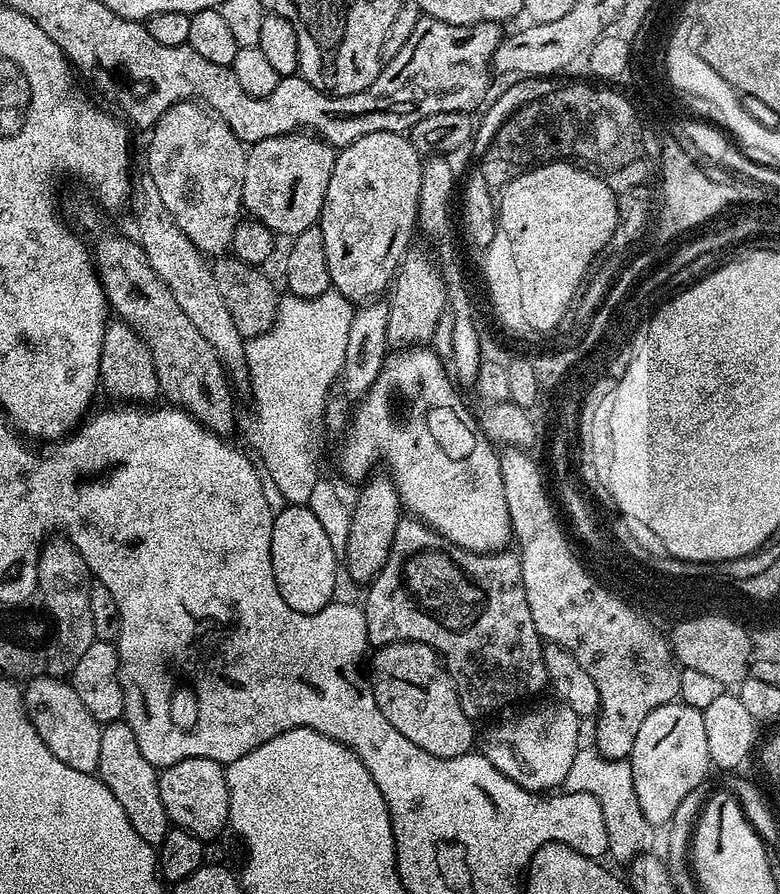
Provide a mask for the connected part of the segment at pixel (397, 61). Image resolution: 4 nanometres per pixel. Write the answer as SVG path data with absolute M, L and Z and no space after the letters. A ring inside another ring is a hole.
M421 15L416 21L410 38L394 54L394 58L378 74L378 78L369 88L355 92L349 96L329 96L327 92L304 92L296 104L304 108L304 116L300 120L316 120L320 128L324 128L323 139L332 146L352 144L358 136L375 132L407 133L427 115L443 112L475 113L475 108L488 96L488 72L493 67L493 56L502 41L501 25L471 24L470 26L454 26L450 22L442 22L433 16Z

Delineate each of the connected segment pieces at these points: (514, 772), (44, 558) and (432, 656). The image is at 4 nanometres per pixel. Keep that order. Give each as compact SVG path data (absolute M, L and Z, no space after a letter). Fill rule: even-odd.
M555 703L532 708L521 716L512 716L509 720L494 725L489 730L482 748L482 754L503 776L533 794L543 793L543 788L556 790L563 785L576 751L582 744L581 717L577 716L574 710L570 710L567 704Z
M49 539L40 549L40 559L36 562L36 586L39 595L44 595L44 604L56 623L56 637L52 640L52 653L46 656L47 675L64 678L86 654L86 646L96 639L94 621L90 619L90 594L88 585L90 573L86 562L78 554L78 550L69 544L67 539Z
M404 640L401 644L386 644L379 649L380 652L372 660L372 677L370 683L372 693L378 702L378 710L386 714L390 726L398 730L398 734L406 734L414 746L429 752L431 756L466 756L473 751L472 748L472 724L473 717L465 714L460 705L460 699L456 693L456 686L448 675L435 650L425 644L419 644L413 640Z

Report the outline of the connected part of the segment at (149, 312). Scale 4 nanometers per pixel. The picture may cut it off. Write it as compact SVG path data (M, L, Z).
M135 239L129 244L101 244L96 240L95 245L100 248L100 264L104 264L104 268L120 264L120 276L116 276L116 284L112 284L112 297L108 302L115 315L117 312L120 315L117 317L129 324L140 335L142 342L146 342L150 358L154 358L159 395L165 396L169 405L179 406L209 432L231 437L231 432L236 428L236 408L232 405L226 368L216 356L211 343L206 342L198 332L198 327L190 322L185 311L178 306L174 294L148 264Z

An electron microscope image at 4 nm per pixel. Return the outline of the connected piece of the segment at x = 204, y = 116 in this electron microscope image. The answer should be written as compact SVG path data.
M193 100L168 107L153 124L151 132L146 172L152 176L166 209L203 255L223 255L231 247L233 231L242 212L245 145L217 113Z

